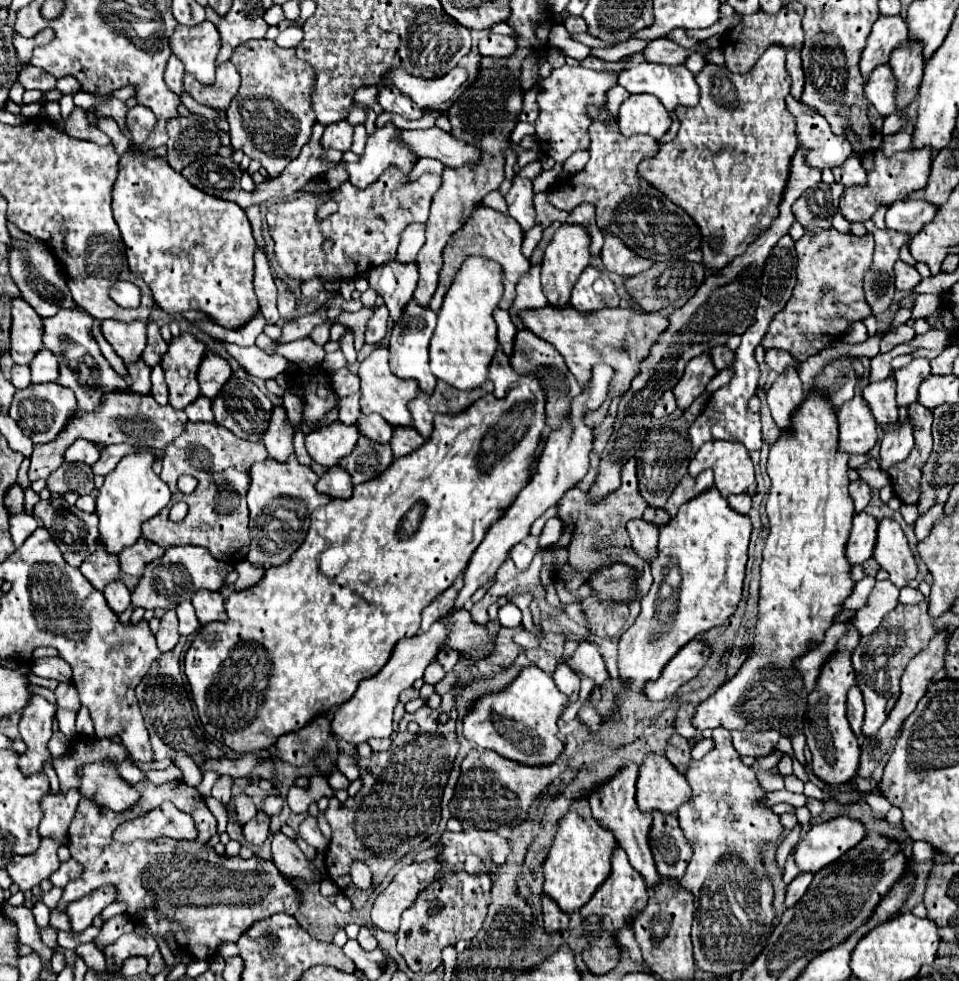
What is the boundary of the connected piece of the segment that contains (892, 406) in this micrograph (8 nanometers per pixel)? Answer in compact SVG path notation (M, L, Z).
M888 377L880 383L870 383L862 397L866 399L878 425L888 425L898 421L898 405L894 393L894 377Z

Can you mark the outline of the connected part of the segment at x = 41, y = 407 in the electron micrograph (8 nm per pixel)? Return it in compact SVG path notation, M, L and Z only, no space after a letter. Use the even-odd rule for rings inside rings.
M50 383L50 385L30 385L28 389L16 391L14 401L8 409L10 417L18 423L18 427L34 441L34 443L50 443L54 437L62 433L70 417L76 415L76 397L70 393L70 389Z

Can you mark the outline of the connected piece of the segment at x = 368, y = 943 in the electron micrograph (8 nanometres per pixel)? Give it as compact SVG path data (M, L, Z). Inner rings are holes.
M362 927L362 929L360 929L358 943L360 943L362 949L366 949L366 951L374 951L374 949L378 947L378 941L376 941L376 937L368 931L368 927Z

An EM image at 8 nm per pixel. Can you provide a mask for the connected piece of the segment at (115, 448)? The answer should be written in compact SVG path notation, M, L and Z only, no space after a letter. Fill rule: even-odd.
M108 445L104 451L102 451L102 455L100 455L100 459L96 461L96 465L92 465L92 469L94 469L94 473L96 475L108 475L116 465L118 465L118 461L122 459L122 457L126 457L128 453L136 453L136 451L142 451L140 447L132 447L132 445Z

